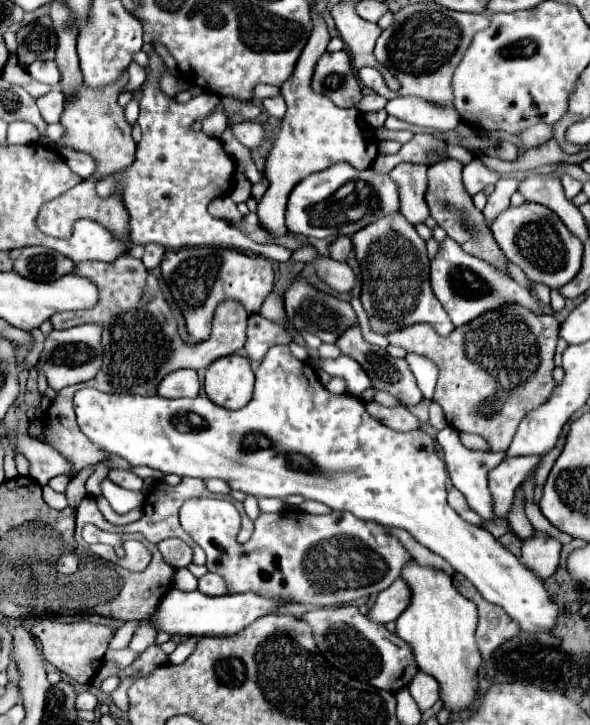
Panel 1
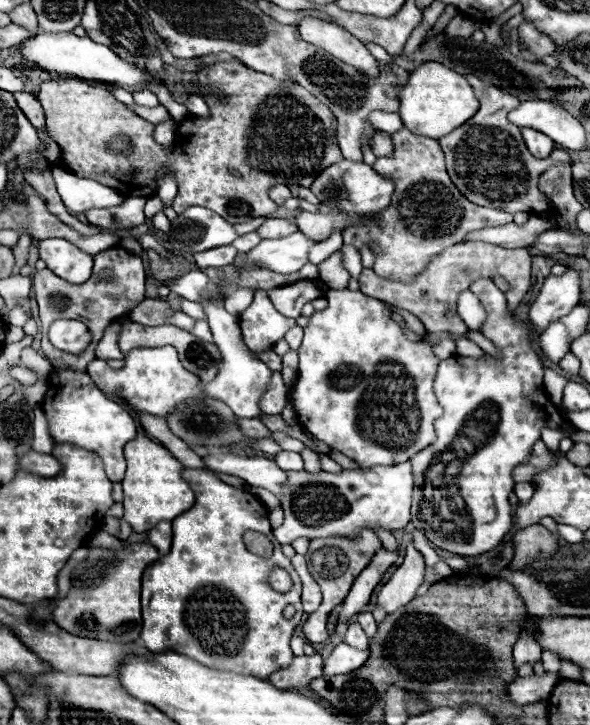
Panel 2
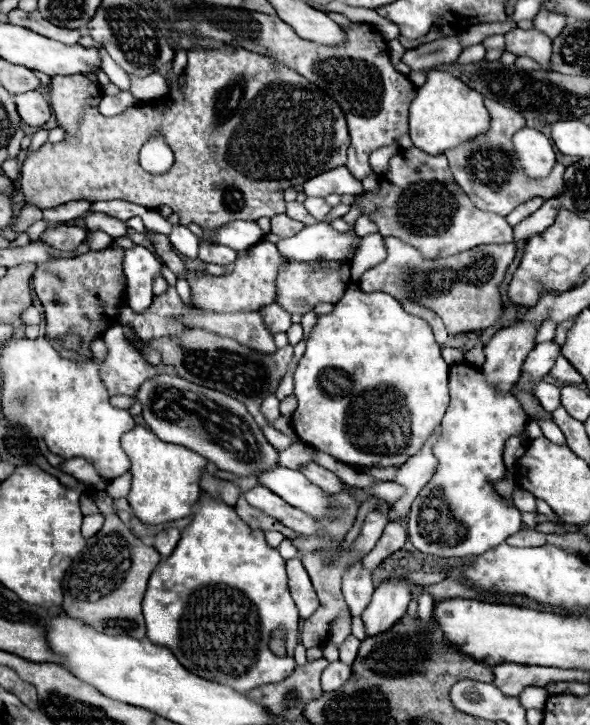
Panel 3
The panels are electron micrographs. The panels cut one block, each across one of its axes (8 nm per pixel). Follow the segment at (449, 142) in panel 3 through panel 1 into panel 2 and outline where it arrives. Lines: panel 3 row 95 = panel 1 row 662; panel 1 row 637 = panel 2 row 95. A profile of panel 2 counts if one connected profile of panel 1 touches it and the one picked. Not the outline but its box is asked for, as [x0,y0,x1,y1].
[400,62,478,138]

